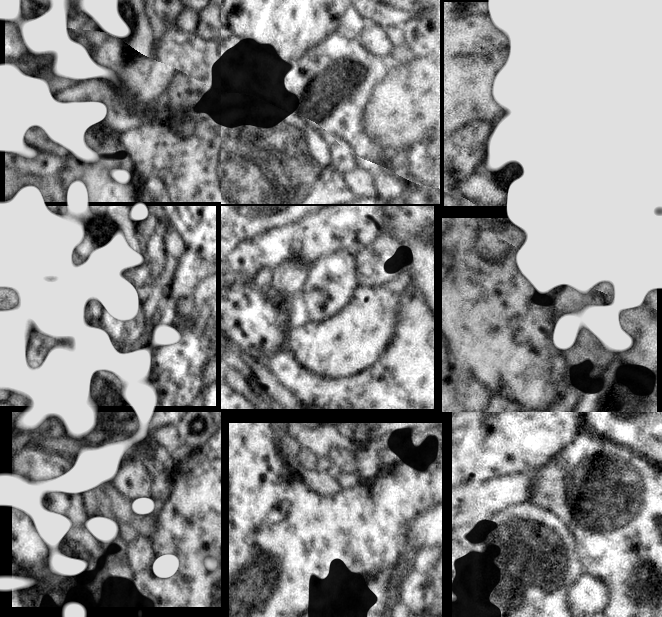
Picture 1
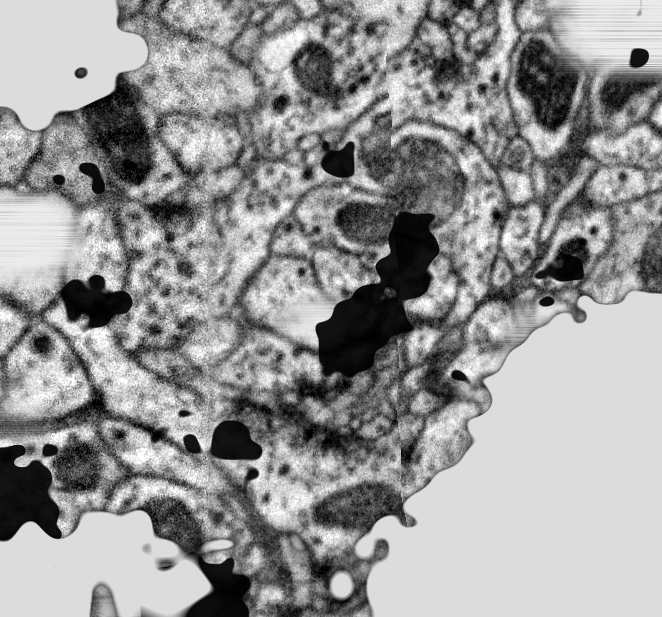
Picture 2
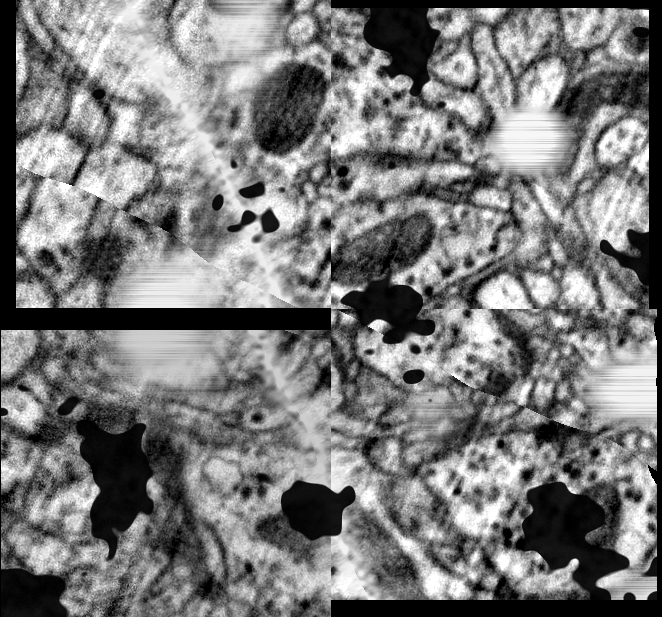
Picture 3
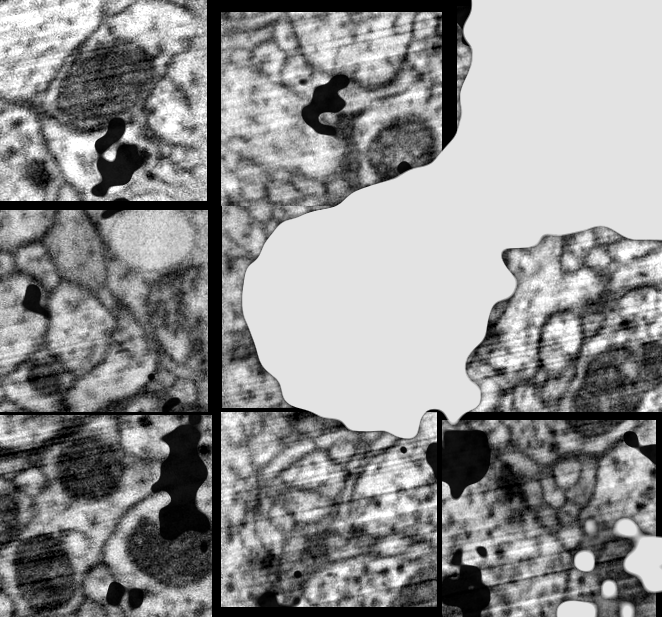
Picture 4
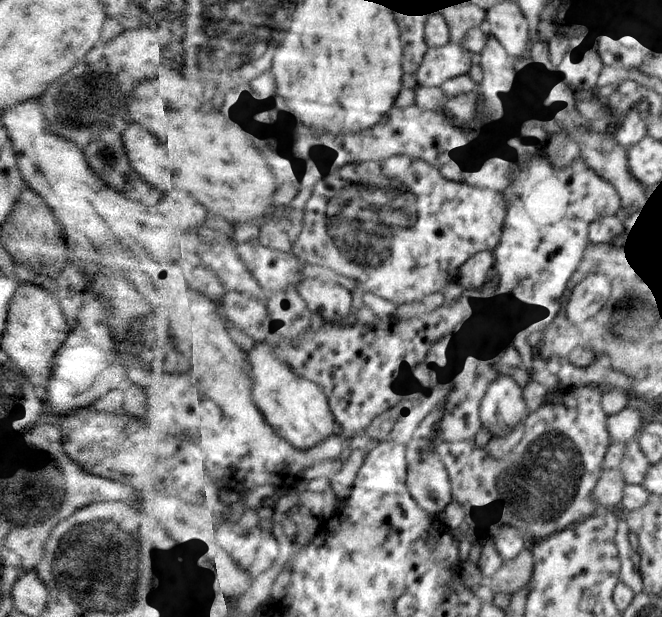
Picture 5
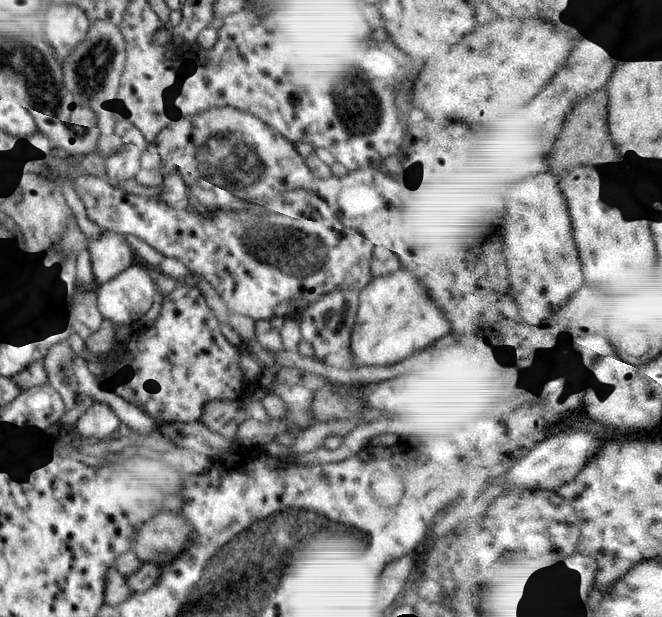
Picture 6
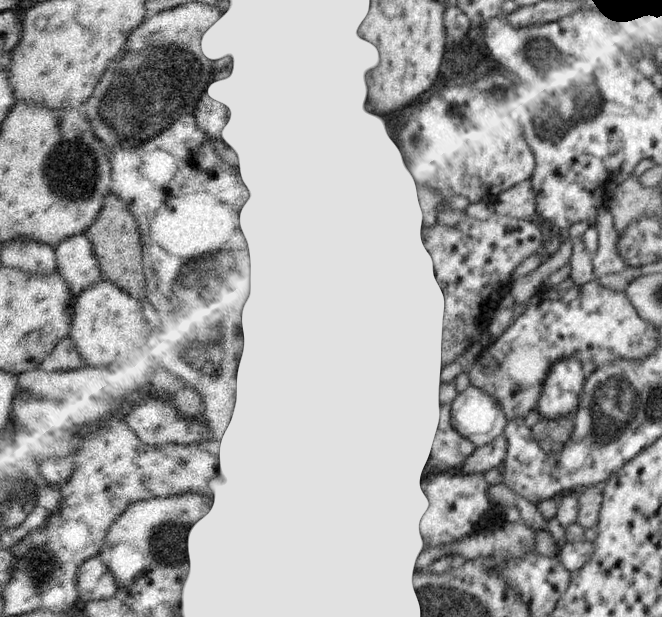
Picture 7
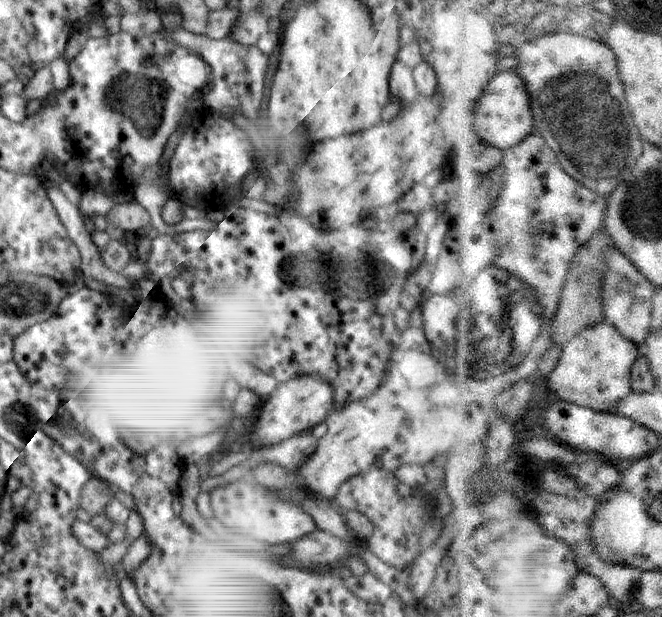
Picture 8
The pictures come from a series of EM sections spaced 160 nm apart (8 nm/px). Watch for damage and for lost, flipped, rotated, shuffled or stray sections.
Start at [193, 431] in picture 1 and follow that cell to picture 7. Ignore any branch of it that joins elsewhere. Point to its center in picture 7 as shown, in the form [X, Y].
[475, 414]

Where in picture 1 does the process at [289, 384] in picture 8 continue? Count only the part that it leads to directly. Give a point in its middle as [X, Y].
[342, 346]

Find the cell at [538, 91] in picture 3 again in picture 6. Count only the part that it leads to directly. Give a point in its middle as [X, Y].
[66, 27]

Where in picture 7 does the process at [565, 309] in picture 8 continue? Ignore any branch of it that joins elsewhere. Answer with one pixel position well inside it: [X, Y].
[111, 235]

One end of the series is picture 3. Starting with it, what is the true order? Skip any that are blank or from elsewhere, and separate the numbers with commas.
3, 6, 2, 1, 5, 4, 7, 8

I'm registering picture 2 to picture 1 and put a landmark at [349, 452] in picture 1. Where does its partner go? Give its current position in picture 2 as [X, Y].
[332, 416]

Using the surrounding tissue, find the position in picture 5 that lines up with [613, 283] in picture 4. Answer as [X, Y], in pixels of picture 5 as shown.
[555, 376]

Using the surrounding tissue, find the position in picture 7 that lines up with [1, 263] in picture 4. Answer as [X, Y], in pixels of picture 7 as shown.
[41, 240]

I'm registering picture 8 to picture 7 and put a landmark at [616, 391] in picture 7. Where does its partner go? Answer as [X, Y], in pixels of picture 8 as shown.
[56, 399]

